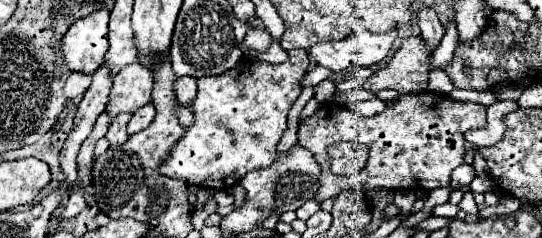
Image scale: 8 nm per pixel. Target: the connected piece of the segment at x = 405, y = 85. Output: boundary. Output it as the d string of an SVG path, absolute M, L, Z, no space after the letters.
M410 38L402 44L402 48L394 54L386 68L374 72L368 80L350 78L336 84L336 94L354 90L356 86L366 88L368 92L376 94L384 88L398 90L400 94L418 94L428 90L428 72L432 66L428 64L430 52L422 46L422 38Z

